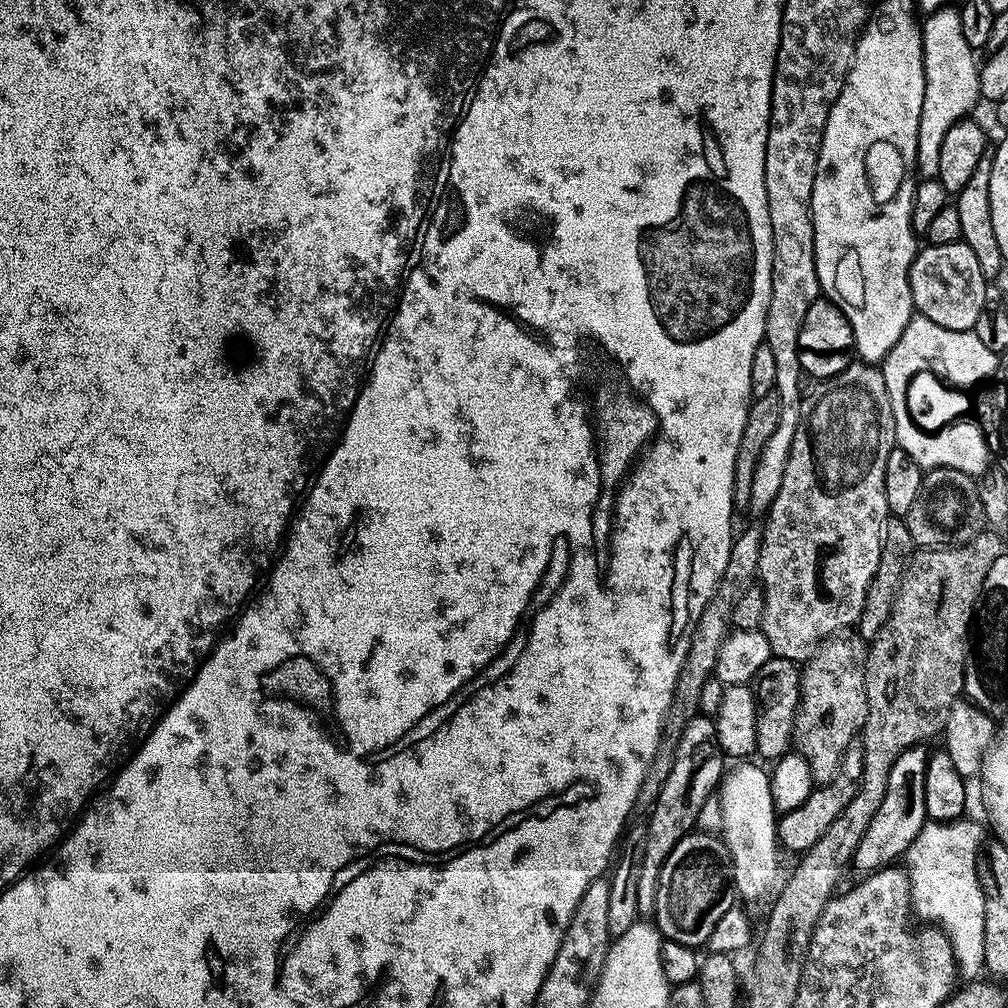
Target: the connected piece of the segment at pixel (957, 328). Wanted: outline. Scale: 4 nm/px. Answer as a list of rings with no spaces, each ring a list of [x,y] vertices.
[[[966,243],[948,246],[924,246],[917,251],[910,270],[910,290],[919,315],[926,317],[934,326],[955,332],[975,332],[978,318],[990,303],[990,282],[978,266],[974,250]]]

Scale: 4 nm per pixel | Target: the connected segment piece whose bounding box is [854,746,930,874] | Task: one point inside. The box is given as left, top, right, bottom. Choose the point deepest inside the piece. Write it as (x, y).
(903, 815)

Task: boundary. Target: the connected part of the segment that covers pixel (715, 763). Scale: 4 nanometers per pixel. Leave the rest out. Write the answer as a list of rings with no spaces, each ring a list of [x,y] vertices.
[[[703,714],[694,718],[690,726],[686,726],[686,734],[682,734],[682,742],[678,746],[678,758],[674,762],[674,771],[666,778],[666,786],[662,786],[662,794],[656,807],[651,809],[652,821],[646,824],[648,841],[646,842],[646,862],[642,862],[642,874],[638,878],[638,910],[641,917],[655,917],[658,906],[658,886],[662,878],[662,870],[666,866],[666,858],[674,854],[674,846],[682,842],[682,838],[697,831],[700,815],[708,803],[713,803],[718,789],[726,775],[726,757],[718,742],[716,721]]]

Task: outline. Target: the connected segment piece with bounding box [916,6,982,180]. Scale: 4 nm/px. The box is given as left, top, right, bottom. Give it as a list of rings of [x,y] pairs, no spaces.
[[[955,7],[938,9],[923,21],[924,65],[926,66],[926,102],[922,106],[922,122],[918,134],[916,167],[925,180],[939,177],[938,162],[942,159],[942,145],[946,134],[954,130],[959,120],[973,115],[976,103],[981,103],[980,69],[977,53],[966,42],[962,18]]]

